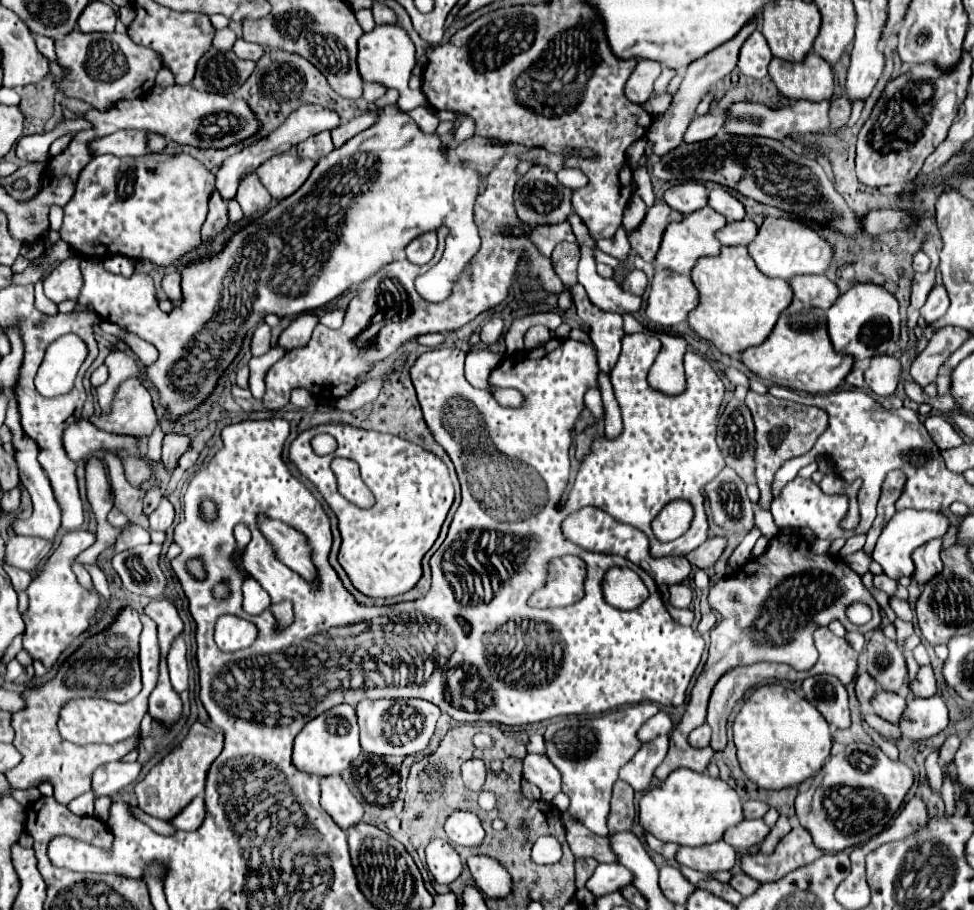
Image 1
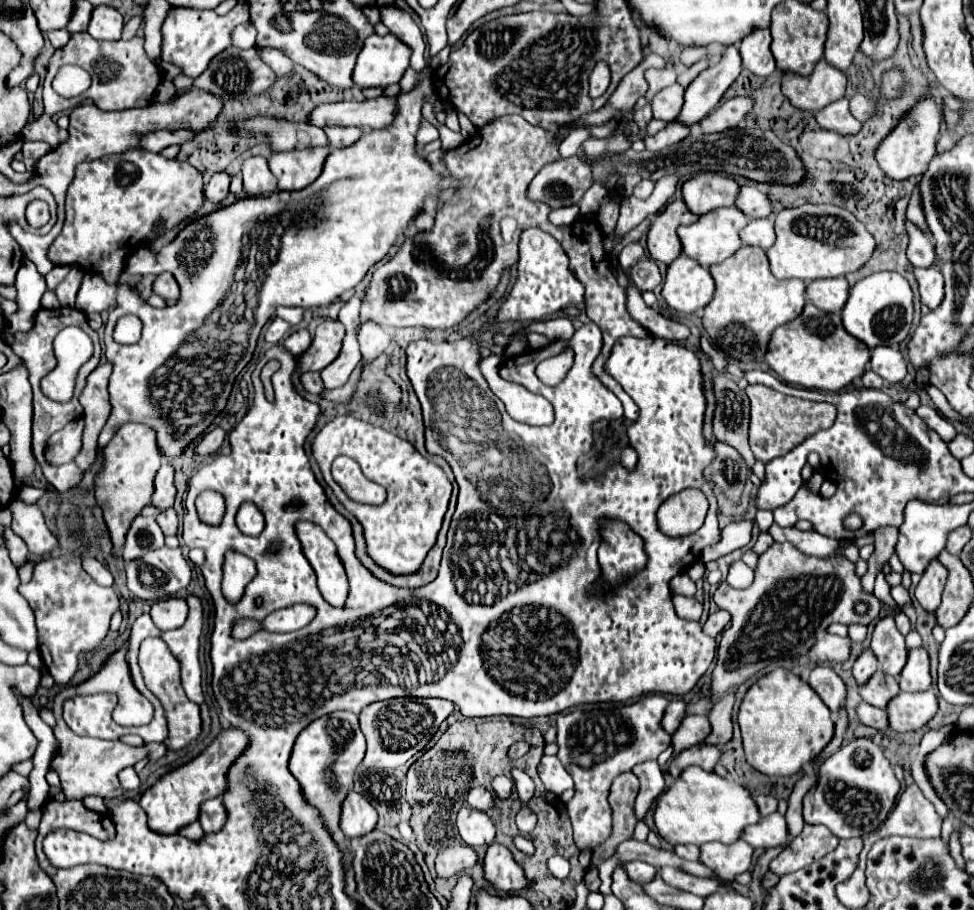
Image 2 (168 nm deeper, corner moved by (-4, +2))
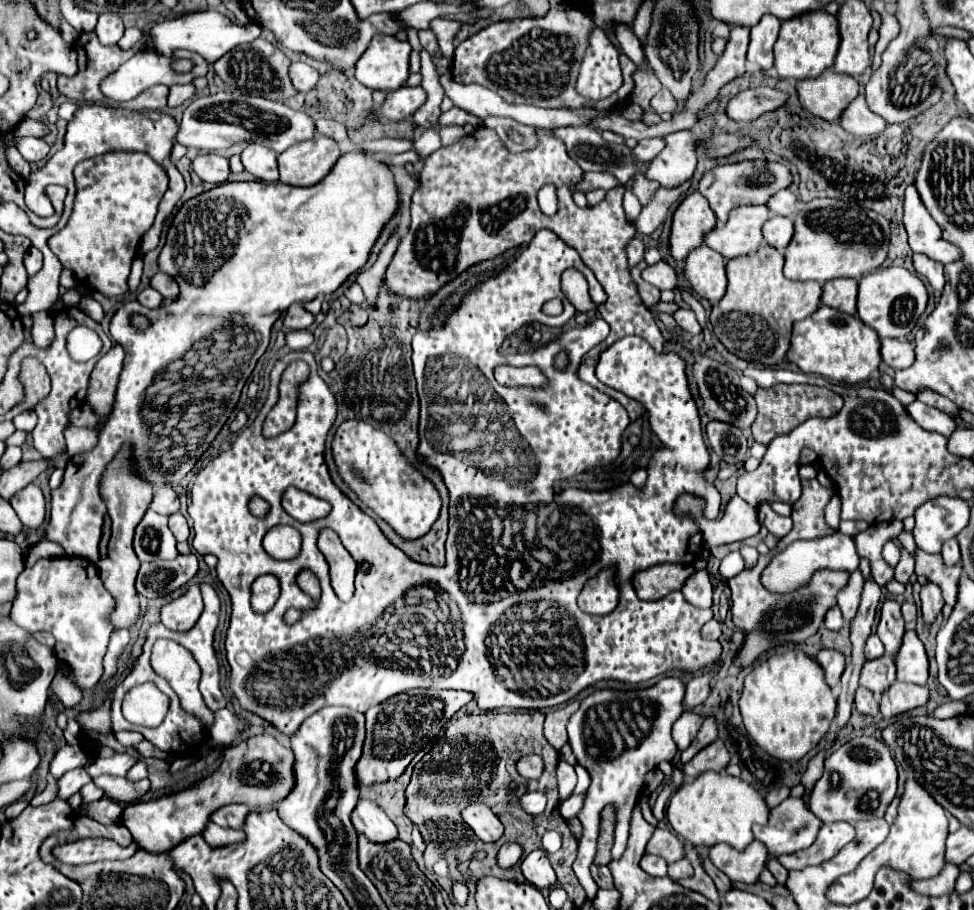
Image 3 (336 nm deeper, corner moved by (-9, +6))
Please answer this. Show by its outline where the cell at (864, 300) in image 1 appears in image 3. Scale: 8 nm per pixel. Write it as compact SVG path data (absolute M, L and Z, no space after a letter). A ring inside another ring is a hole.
M886 267L878 269L874 273L868 273L860 279L858 287L858 317L872 327L880 339L894 337L904 339L920 319L920 315L926 309L928 291L922 279L914 273L910 273L904 267Z

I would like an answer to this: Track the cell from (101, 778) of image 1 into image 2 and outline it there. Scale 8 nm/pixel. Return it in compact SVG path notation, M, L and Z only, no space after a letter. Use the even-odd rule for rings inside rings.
M123 769L119 773L119 781L121 781L123 789L127 789L127 791L137 791L139 789L139 777L133 769Z

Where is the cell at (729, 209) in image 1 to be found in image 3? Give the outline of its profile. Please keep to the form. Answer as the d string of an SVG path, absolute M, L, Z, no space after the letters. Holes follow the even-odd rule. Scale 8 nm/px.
M784 189L784 191L778 191L776 195L772 195L772 199L768 199L768 209L772 211L772 215L784 215L784 217L792 217L798 207L796 207L796 201L798 197L794 195L794 191L790 189Z

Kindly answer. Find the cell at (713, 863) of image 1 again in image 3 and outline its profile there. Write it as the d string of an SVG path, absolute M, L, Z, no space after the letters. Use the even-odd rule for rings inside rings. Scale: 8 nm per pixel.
M760 841L748 843L748 847L744 847L742 851L734 849L728 843L718 843L710 849L710 859L732 881L756 883L760 871L766 867L768 851Z

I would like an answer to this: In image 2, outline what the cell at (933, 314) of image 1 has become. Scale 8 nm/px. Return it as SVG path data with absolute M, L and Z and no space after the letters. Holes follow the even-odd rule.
M913 267L913 273L919 283L919 293L921 293L923 305L927 305L929 309L935 309L943 301L943 275L933 267L929 267L929 269Z

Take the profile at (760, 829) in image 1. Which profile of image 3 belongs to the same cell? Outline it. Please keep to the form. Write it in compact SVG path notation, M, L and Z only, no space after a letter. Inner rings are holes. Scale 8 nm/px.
M784 799L770 811L768 825L754 827L754 839L762 841L770 855L778 857L784 853L796 853L808 849L822 821L806 807L802 799Z

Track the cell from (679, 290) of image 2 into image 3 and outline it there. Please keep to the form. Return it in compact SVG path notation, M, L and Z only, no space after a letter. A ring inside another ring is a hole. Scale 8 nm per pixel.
M706 245L696 247L686 257L684 265L684 279L688 287L702 299L708 299L712 305L722 299L726 291L726 271L724 271L724 257L716 251L708 249Z

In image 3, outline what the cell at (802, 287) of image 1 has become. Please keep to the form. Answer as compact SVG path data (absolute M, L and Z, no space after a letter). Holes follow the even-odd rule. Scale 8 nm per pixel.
M832 279L832 283L822 285L820 299L824 305L832 309L854 315L856 313L856 293L858 293L856 279Z

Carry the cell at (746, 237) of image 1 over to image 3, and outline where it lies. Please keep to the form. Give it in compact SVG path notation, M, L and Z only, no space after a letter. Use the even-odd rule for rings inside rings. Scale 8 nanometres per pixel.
M770 217L768 223L764 223L764 241L776 247L780 253L790 243L792 233L794 233L794 225L790 217Z

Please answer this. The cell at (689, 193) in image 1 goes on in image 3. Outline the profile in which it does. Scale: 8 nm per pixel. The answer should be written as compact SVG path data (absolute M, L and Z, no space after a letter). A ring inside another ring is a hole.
M736 163L736 165L718 165L710 171L706 171L698 183L698 191L708 199L712 211L718 217L718 223L724 223L728 219L728 213L732 207L738 205L764 205L768 197L780 189L786 189L792 181L790 171L780 163Z

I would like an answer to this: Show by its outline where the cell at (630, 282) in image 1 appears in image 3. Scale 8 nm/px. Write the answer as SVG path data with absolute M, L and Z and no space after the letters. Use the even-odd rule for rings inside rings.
M658 261L656 265L650 265L642 271L642 279L658 287L660 291L664 289L674 289L676 285L676 273L666 261Z

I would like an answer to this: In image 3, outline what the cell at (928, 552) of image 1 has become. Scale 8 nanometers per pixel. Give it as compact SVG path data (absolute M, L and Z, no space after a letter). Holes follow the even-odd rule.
M924 583L922 591L920 591L920 599L922 599L922 617L926 623L932 623L942 607L944 607L944 599L940 593L940 587L936 587L936 583Z

